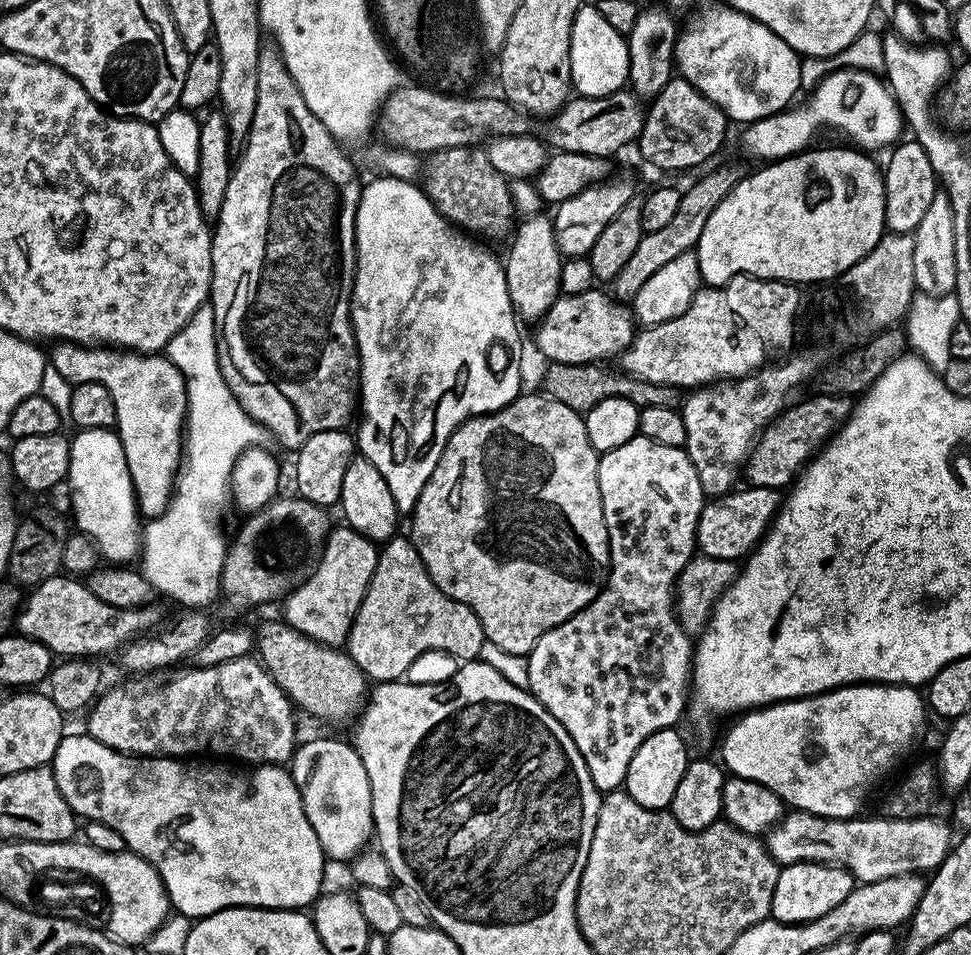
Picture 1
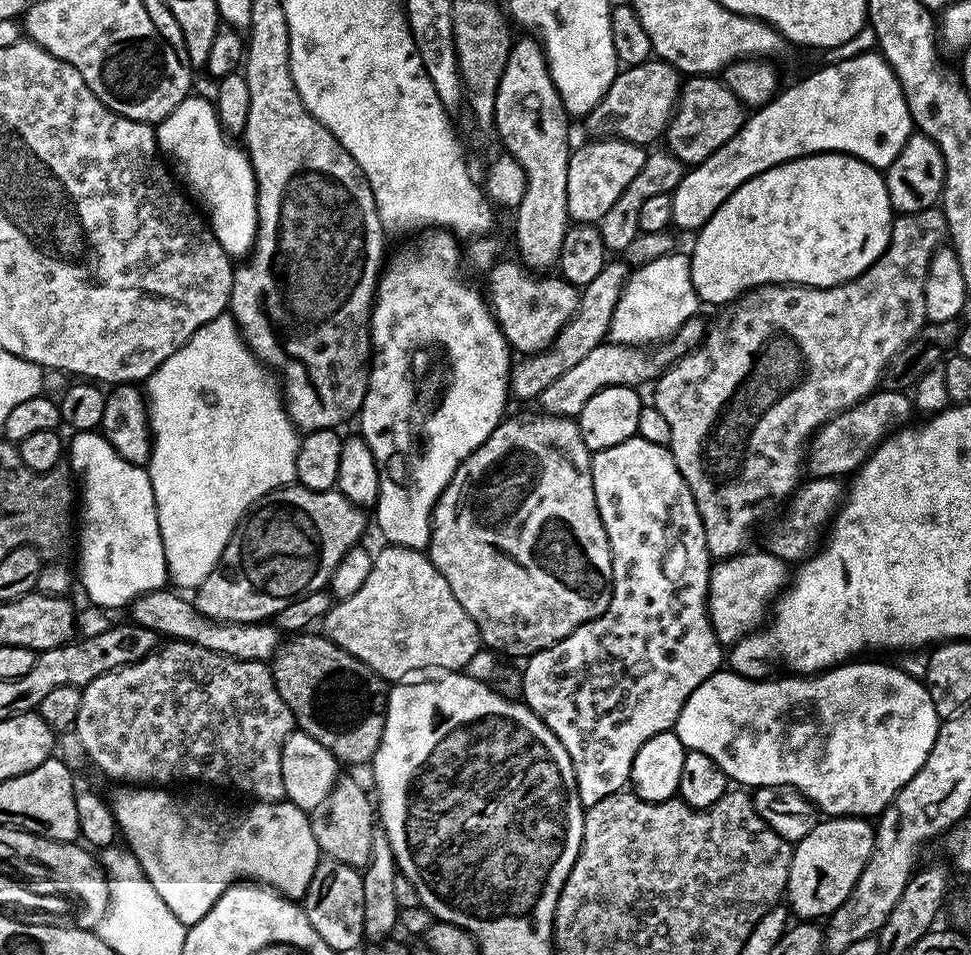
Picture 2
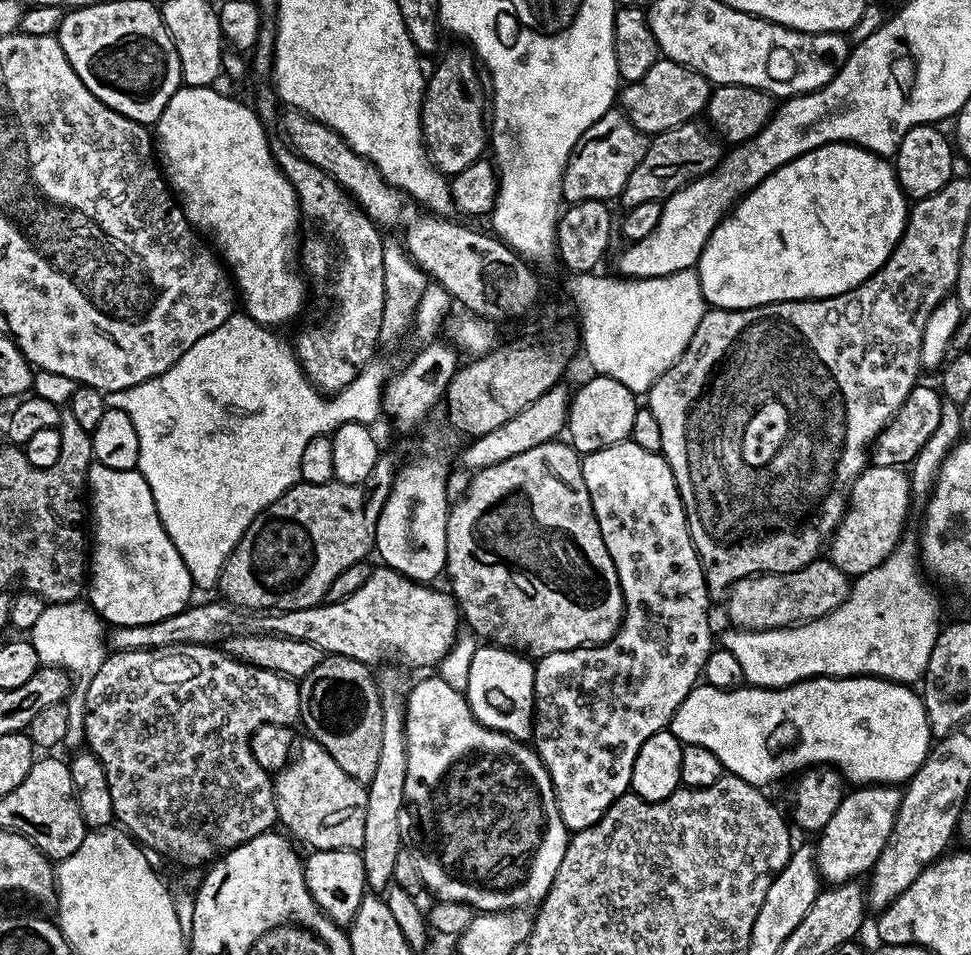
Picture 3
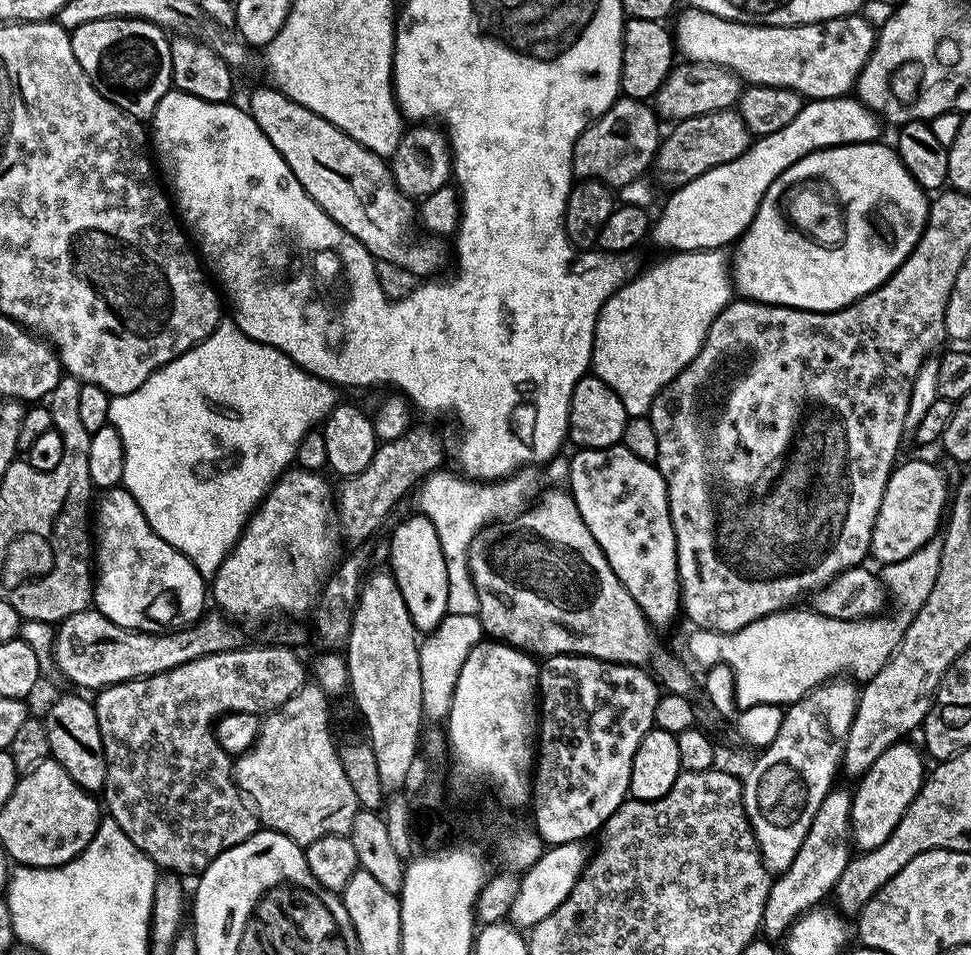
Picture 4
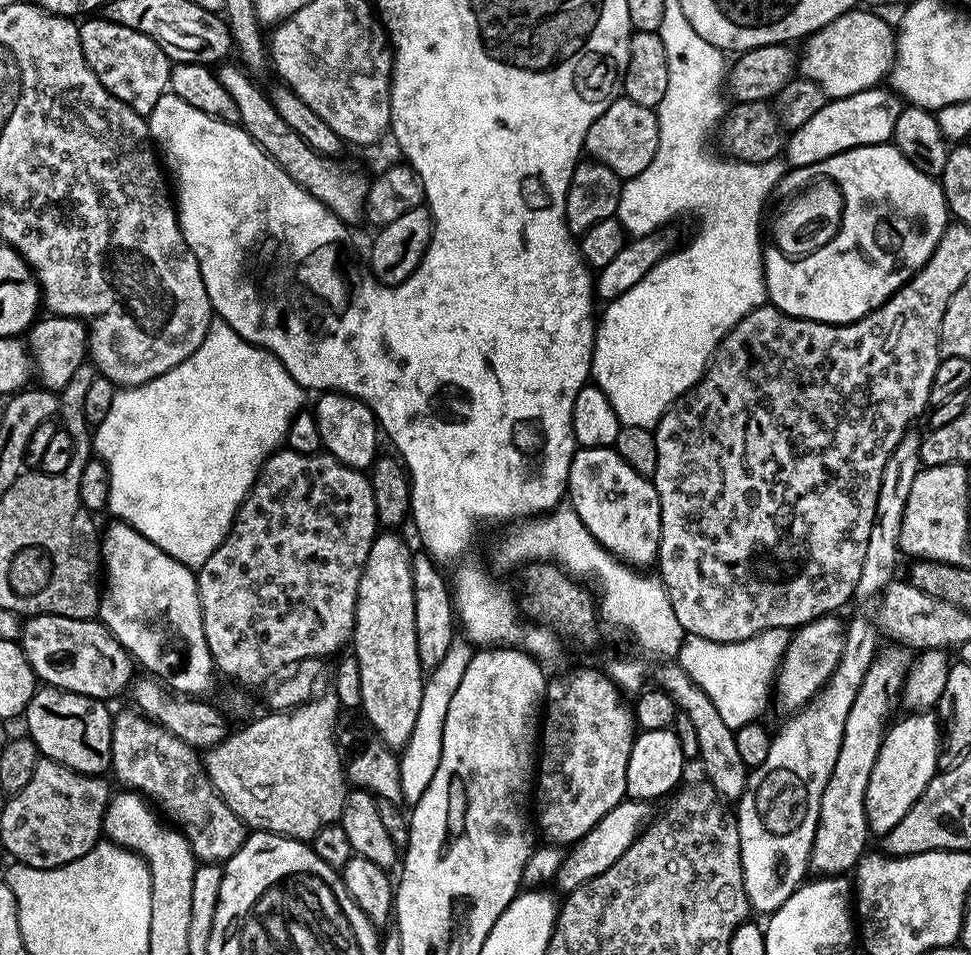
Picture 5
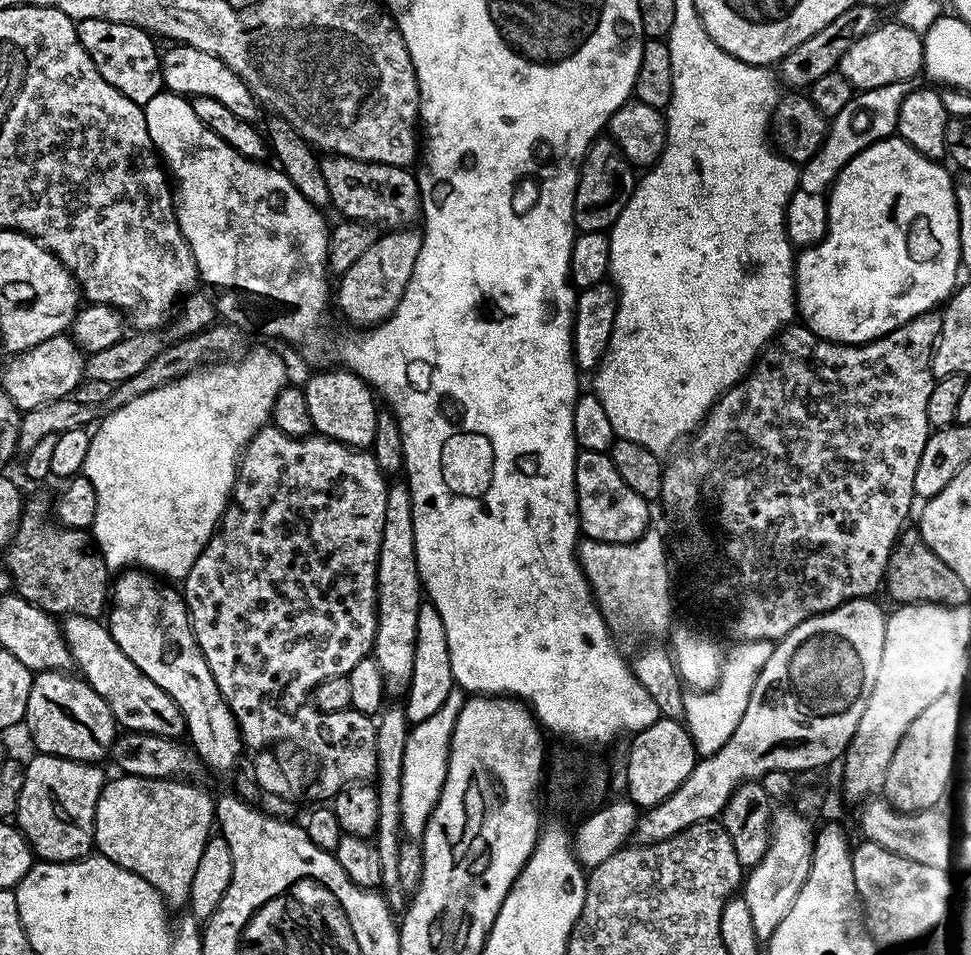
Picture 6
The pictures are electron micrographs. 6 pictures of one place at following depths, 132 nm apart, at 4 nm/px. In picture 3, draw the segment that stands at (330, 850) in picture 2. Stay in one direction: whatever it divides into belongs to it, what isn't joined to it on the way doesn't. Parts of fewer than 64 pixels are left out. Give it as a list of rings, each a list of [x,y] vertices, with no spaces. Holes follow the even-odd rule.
[[[311,738],[299,741],[290,763],[274,776],[276,815],[308,848],[318,851],[359,849],[366,835],[368,789],[342,770],[334,758]]]

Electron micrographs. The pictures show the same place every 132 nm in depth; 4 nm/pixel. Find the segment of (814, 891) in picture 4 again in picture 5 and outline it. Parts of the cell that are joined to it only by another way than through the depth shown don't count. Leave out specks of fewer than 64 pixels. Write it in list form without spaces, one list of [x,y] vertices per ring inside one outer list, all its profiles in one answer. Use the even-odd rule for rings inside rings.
[[[888,647],[892,648],[885,652],[883,649],[873,660],[870,670],[866,670],[866,678],[862,678],[854,706],[850,706],[850,714],[846,714],[846,730],[842,730],[838,762],[834,762],[826,790],[822,790],[818,826],[808,859],[809,869],[821,877],[851,873],[860,857],[865,855],[867,848],[864,847],[870,839],[866,818],[866,782],[870,782],[870,770],[874,770],[878,750],[884,741],[888,715],[892,712],[892,699],[901,695],[904,678],[910,667],[910,652],[907,647]]]

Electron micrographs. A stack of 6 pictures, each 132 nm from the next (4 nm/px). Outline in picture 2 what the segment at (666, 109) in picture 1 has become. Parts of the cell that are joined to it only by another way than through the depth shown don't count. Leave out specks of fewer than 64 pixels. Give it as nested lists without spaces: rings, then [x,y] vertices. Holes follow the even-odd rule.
[[[689,75],[681,83],[680,98],[676,101],[676,108],[668,120],[668,128],[662,137],[667,151],[678,157],[686,166],[695,166],[714,150],[726,146],[734,134],[744,125],[746,119],[746,105],[737,98],[734,90],[730,90],[723,79],[715,75]]]

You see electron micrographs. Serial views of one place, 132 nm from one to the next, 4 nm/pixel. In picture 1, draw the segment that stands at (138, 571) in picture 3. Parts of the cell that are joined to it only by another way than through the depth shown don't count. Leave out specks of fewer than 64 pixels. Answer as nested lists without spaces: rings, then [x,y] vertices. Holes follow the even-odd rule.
[[[86,428],[75,433],[70,440],[70,466],[66,488],[72,491],[72,512],[76,515],[75,527],[96,544],[99,555],[116,566],[135,561],[142,552],[142,517],[136,507],[136,491],[126,466],[119,435],[111,428]]]

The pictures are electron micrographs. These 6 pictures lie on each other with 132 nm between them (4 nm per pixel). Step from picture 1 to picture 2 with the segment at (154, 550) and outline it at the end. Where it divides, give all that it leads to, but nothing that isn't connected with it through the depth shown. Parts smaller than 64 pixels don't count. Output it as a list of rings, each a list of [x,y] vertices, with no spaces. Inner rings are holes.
[[[230,314],[214,318],[210,322],[206,322],[206,326],[194,330],[192,337],[181,348],[174,350],[174,354],[170,354],[170,358],[166,358],[166,362],[162,362],[162,366],[158,366],[158,370],[154,370],[154,374],[149,376],[146,381],[146,403],[148,406],[148,427],[152,437],[152,454],[148,458],[146,467],[154,490],[156,517],[162,534],[162,546],[166,550],[168,579],[177,589],[195,590],[202,582],[206,582],[210,570],[216,568],[217,562],[222,558],[222,550],[226,550],[226,542],[230,542],[234,530],[247,516],[250,509],[275,488],[286,488],[295,481],[296,459],[301,437],[298,435],[296,425],[288,417],[282,399],[281,385],[274,379],[273,373],[248,349],[240,334],[240,327],[236,325],[236,319]]]

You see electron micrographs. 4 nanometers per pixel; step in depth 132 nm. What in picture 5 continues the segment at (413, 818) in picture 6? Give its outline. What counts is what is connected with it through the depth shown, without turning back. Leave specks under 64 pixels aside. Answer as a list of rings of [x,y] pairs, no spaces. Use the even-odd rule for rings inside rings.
[[[453,639],[442,662],[438,662],[438,666],[427,673],[422,690],[422,706],[418,706],[418,722],[414,722],[414,734],[410,734],[406,746],[399,753],[405,805],[416,804],[418,798],[426,794],[426,786],[430,786],[430,778],[434,778],[434,770],[438,770],[438,762],[442,758],[442,730],[446,726],[446,710],[450,710],[450,698],[454,698],[454,690],[458,690],[458,682],[462,682],[462,674],[466,674],[466,666],[473,651],[473,645],[467,639]]]

